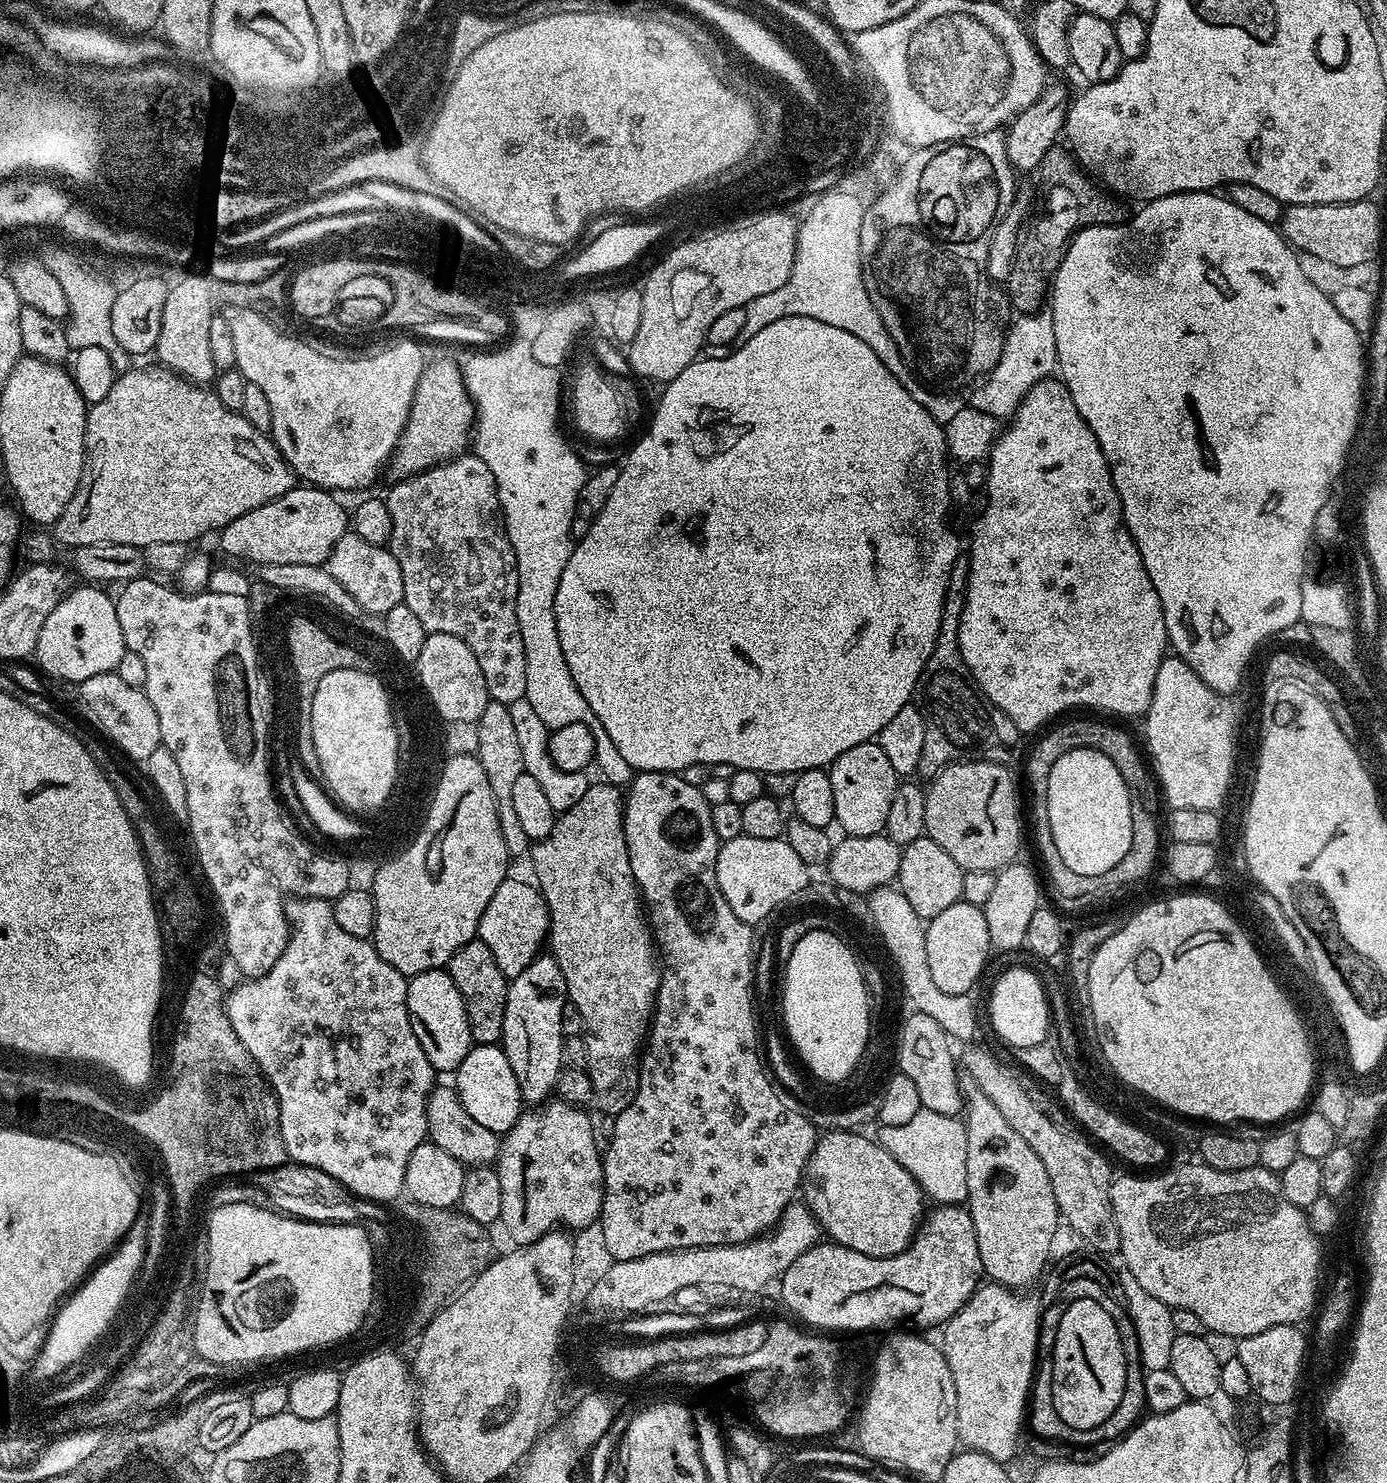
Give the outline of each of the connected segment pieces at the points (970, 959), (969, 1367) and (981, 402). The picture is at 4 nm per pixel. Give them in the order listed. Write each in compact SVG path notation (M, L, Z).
M963 902L946 906L942 914L927 921L926 927L927 961L930 962L931 977L934 978L935 985L946 994L971 993L976 979L984 972L984 963L992 948L983 908Z
M984 1282L981 1283L980 1287L977 1288L976 1292L973 1294L973 1296L966 1301L961 1308L959 1308L958 1311L951 1316L950 1319L948 1319L948 1323L943 1325L942 1332L944 1332L944 1344L942 1343L942 1351L944 1353L944 1357L946 1358L946 1362L950 1366L950 1374L954 1378L954 1390L958 1394L958 1410L956 1411L956 1421L958 1422L958 1440L961 1445L967 1451L970 1452L981 1452L982 1454L986 1454L988 1458L994 1458L999 1464L1007 1465L1009 1463L1008 1460L1012 1460L1016 1456L1016 1447L1020 1444L1020 1424L1021 1428L1022 1425L1025 1423L1026 1420L1026 1409L1028 1406L1028 1401L1030 1399L1030 1389L1033 1385L1033 1377L1034 1377L1034 1369L1037 1367L1037 1357L1038 1357L1038 1345L1041 1343L1040 1339L1040 1324L1041 1324L1041 1317L1042 1317L1042 1308L1041 1305L1036 1305L1034 1301L1031 1300L1030 1297L1024 1296L1028 1294L1021 1294L1019 1291L1010 1289L1010 1288L1003 1288L1000 1284L993 1284L991 1282Z
M1051 309L1017 315L1009 325L1004 338L1003 352L986 382L980 385L968 400L969 407L1002 420L1015 412L1024 396L1040 380L1047 379L1057 367L1057 342L1054 337L1054 320Z

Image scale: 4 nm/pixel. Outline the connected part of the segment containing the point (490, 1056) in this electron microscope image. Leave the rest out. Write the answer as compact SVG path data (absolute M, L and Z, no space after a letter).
M477 1044L462 1058L454 1073L454 1087L460 1095L462 1106L470 1118L476 1119L478 1126L503 1134L514 1126L522 1111L518 1078L510 1070L510 1058L506 1058L500 1044Z

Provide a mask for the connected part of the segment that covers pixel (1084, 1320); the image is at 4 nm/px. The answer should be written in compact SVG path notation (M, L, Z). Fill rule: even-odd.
M1080 1298L1076 1302L1070 1303L1058 1323L1056 1341L1051 1346L1053 1358L1053 1394L1054 1410L1058 1418L1062 1418L1069 1426L1074 1426L1074 1430L1090 1430L1110 1414L1114 1414L1114 1406L1122 1402L1122 1390L1126 1386L1126 1370L1130 1363L1130 1357L1124 1353L1124 1340L1122 1331L1115 1326L1113 1313L1103 1304L1099 1304L1091 1298Z

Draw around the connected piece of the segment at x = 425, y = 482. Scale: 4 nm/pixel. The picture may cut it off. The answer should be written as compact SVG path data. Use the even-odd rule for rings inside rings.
M475 454L455 456L445 464L435 464L433 468L427 468L425 472L419 472L416 476L408 476L404 480L397 480L391 485L393 488L386 493L390 519L394 521L394 530L390 534L390 542L387 547L398 558L398 566L402 566L402 590L404 591L404 603L410 606L410 611L422 621L422 626L428 632L438 634L454 634L454 638L462 638L466 646L478 658L478 666L482 670L482 678L486 678L486 690L489 701L497 704L509 705L526 694L526 646L522 646L522 630L518 630L518 566L514 558L512 543L508 537L508 531L504 529L504 513L500 511L500 499L494 482L494 474L490 474L490 466L482 462L482 458Z

